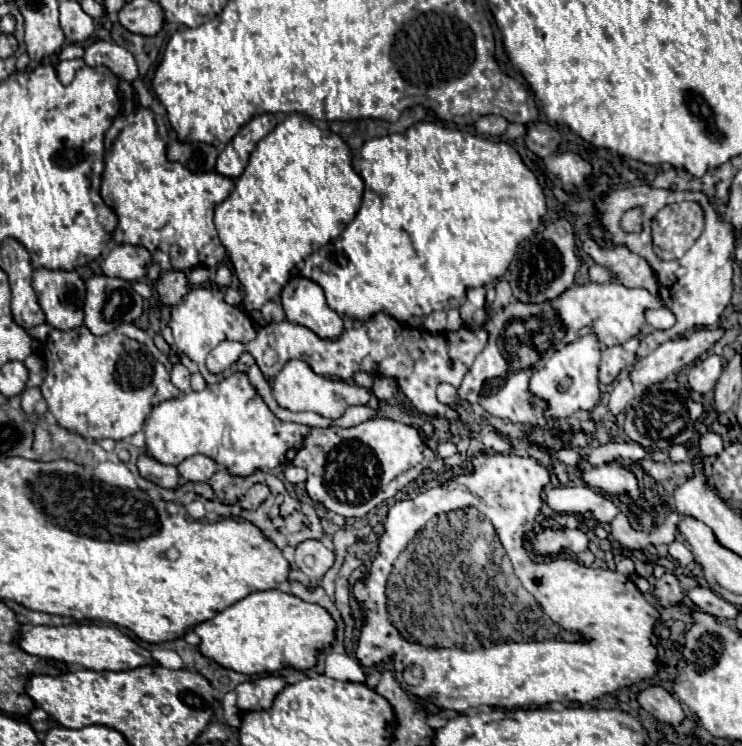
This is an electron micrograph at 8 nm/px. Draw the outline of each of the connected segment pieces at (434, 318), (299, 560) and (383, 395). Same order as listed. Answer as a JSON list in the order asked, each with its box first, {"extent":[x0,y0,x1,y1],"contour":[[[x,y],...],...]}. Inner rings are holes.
[{"extent":[424,311,446,333],"contour":[[[432,311],[424,317],[424,327],[430,333],[440,333],[446,329],[446,311]]]},{"extent":[296,539,336,587],"contour":[[[306,539],[296,545],[296,567],[306,573],[312,587],[320,583],[322,575],[334,565],[336,553],[318,539]]]},{"extent":[370,379,398,401],"contour":[[[382,379],[380,383],[374,383],[370,391],[372,391],[372,395],[376,395],[380,401],[388,401],[388,399],[392,399],[392,395],[396,393],[396,389],[398,389],[398,385],[396,385],[394,379]]]}]

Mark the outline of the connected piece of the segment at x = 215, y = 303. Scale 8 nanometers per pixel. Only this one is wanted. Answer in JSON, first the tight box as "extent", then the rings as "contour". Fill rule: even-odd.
{"extent":[170,287,256,383],"contour":[[[194,287],[192,291],[186,293],[186,297],[172,307],[172,319],[170,327],[174,333],[174,343],[176,347],[188,355],[192,361],[198,363],[202,377],[206,383],[218,383],[224,375],[214,375],[208,373],[204,361],[206,355],[222,341],[222,339],[234,339],[240,343],[248,343],[256,337],[256,329],[252,327],[250,317],[240,310],[239,307],[228,305],[224,301],[224,291],[220,287]]]}

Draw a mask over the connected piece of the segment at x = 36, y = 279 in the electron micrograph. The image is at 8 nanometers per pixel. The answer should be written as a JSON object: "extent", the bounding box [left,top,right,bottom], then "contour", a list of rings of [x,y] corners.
{"extent":[32,269,86,331],"contour":[[[34,269],[32,275],[32,287],[38,295],[38,301],[46,313],[46,323],[68,331],[74,327],[80,327],[84,323],[84,295],[86,295],[86,283],[76,271],[50,271],[50,269]]]}

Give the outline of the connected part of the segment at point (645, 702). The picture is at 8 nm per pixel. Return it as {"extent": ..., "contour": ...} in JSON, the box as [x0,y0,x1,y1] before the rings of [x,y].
{"extent":[638,685,684,727],"contour":[[[660,685],[648,687],[640,693],[638,703],[660,723],[676,727],[684,721],[684,711],[682,705]]]}

